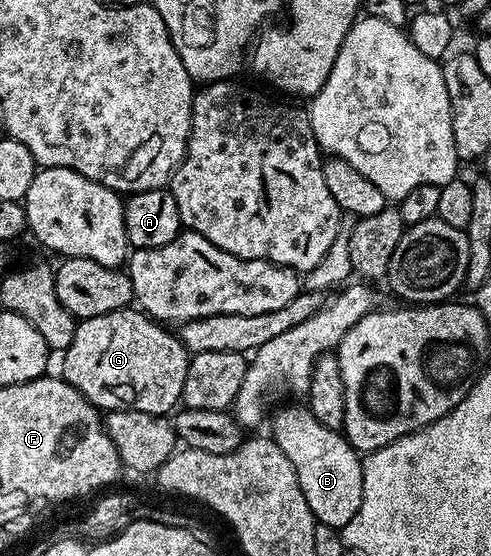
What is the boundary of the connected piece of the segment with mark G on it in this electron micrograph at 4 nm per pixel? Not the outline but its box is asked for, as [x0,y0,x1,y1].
[60,307,191,414]

